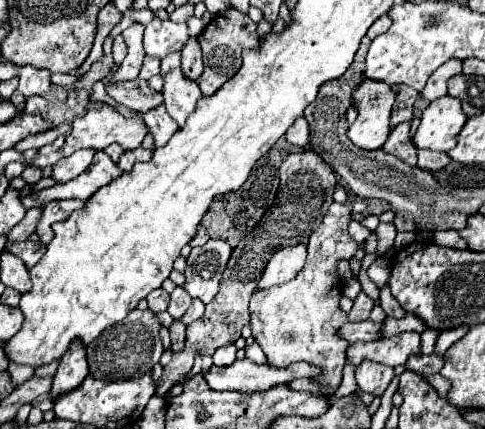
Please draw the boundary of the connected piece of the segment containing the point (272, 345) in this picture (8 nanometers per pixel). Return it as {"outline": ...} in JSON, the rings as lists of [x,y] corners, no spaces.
{"outline":[[[332,203],[320,227],[310,235],[308,259],[302,271],[284,285],[256,291],[250,299],[252,337],[266,353],[268,365],[282,367],[300,361],[322,365],[322,377],[312,377],[310,381],[332,391],[336,391],[342,383],[342,369],[346,361],[344,351],[348,347],[348,343],[336,335],[336,331],[348,321],[348,315],[338,307],[342,281],[336,275],[336,263],[338,259],[350,259],[358,251],[358,243],[354,243],[346,231],[350,213],[350,207]]]}

